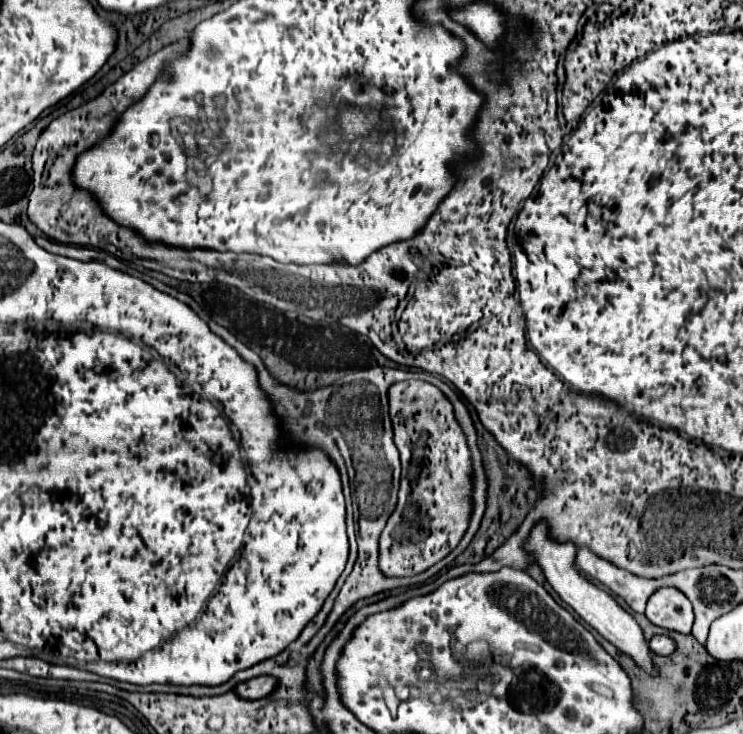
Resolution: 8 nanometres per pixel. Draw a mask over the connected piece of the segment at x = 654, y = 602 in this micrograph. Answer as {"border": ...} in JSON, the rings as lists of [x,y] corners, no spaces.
{"border":[[[674,587],[658,589],[648,599],[646,617],[656,627],[662,627],[666,631],[676,631],[682,635],[688,635],[694,623],[692,603],[686,599],[684,593],[676,591]]]}

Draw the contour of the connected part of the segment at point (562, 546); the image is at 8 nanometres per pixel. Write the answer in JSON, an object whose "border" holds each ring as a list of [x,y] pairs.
{"border":[[[536,525],[526,541],[526,549],[534,551],[534,559],[536,563],[544,569],[544,575],[548,579],[548,583],[554,587],[554,591],[562,597],[564,603],[568,603],[590,627],[594,627],[604,639],[608,639],[614,647],[618,647],[622,653],[630,655],[640,667],[644,667],[648,673],[656,671],[652,665],[652,655],[648,651],[648,643],[642,635],[642,629],[638,627],[638,623],[632,619],[632,615],[628,615],[606,591],[598,589],[596,585],[592,585],[588,579],[584,579],[576,567],[574,567],[574,559],[576,559],[576,547],[572,543],[556,543],[550,541],[546,535],[546,527]]]}

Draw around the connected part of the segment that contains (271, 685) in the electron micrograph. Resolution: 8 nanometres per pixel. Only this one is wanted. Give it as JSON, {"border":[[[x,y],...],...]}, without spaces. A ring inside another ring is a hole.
{"border":[[[262,675],[256,679],[250,679],[246,683],[240,683],[236,687],[236,693],[244,699],[264,699],[266,695],[274,693],[274,689],[278,687],[278,679],[272,675]]]}

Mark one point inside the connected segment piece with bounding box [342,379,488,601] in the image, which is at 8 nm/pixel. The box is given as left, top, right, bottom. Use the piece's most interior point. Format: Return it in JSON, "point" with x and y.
{"point":[420,532]}

